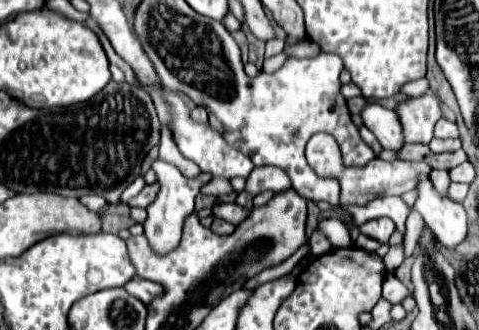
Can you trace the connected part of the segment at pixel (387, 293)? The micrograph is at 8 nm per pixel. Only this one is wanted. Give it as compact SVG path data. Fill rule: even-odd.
M388 273L388 275L386 275L386 281L384 281L382 297L384 297L384 299L388 297L388 301L392 301L392 303L402 303L406 297L412 297L412 291L408 291L408 287L402 285L402 283L396 279L396 275Z

